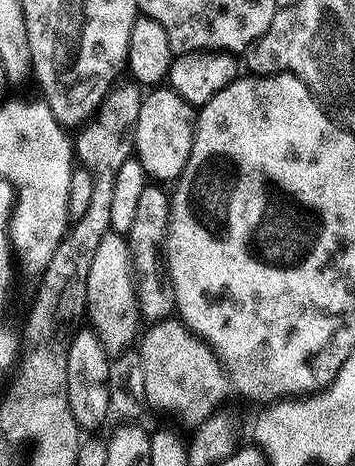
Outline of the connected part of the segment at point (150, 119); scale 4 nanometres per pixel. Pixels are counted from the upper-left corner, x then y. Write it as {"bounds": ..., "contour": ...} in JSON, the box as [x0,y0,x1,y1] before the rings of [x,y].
{"bounds":[133,88,195,184],"contour":[[[151,88],[143,94],[141,112],[135,125],[133,154],[139,159],[141,168],[145,168],[148,179],[159,184],[171,184],[178,179],[191,155],[195,119],[192,107],[170,88]]]}

